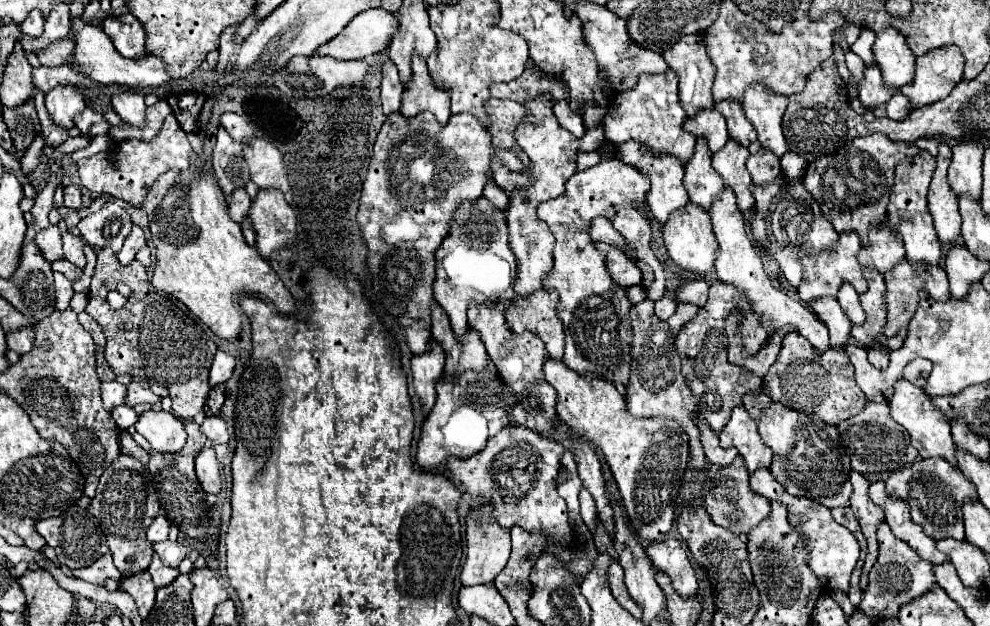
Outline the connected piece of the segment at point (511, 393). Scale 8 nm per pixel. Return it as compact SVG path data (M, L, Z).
M488 302L488 306L468 306L468 324L480 334L490 360L500 370L508 386L508 412L514 424L522 424L538 434L548 434L556 420L556 392L544 380L542 364L546 362L546 348L534 334L512 334L504 318L504 302Z

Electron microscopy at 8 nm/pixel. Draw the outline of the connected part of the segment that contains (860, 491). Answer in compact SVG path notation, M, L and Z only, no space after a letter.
M852 472L850 474L850 482L852 482L852 498L850 498L850 508L852 512L856 514L860 526L862 526L862 534L868 542L868 554L866 554L866 564L864 564L864 570L862 570L862 589L866 589L868 586L868 573L870 568L874 566L876 558L878 558L878 540L876 540L876 530L878 530L878 524L884 520L884 512L880 510L880 506L876 506L870 496L868 496L868 486L870 482L858 474L858 472Z

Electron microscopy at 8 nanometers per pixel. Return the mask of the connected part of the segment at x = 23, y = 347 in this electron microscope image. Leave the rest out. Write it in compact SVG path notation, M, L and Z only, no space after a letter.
M20 328L14 332L6 332L6 342L8 348L18 352L18 354L26 354L30 352L32 344L34 344L34 328Z

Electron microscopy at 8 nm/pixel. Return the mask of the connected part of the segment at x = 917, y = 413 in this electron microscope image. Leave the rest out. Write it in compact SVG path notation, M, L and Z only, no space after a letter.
M900 380L894 386L894 396L890 400L890 414L892 418L902 424L910 438L912 438L912 446L920 452L922 458L944 458L950 464L956 466L956 458L954 458L954 442L950 438L950 424L948 418L944 418L944 414L940 414L936 410L936 406L932 406L932 398L924 394L924 388L908 382L908 380Z

